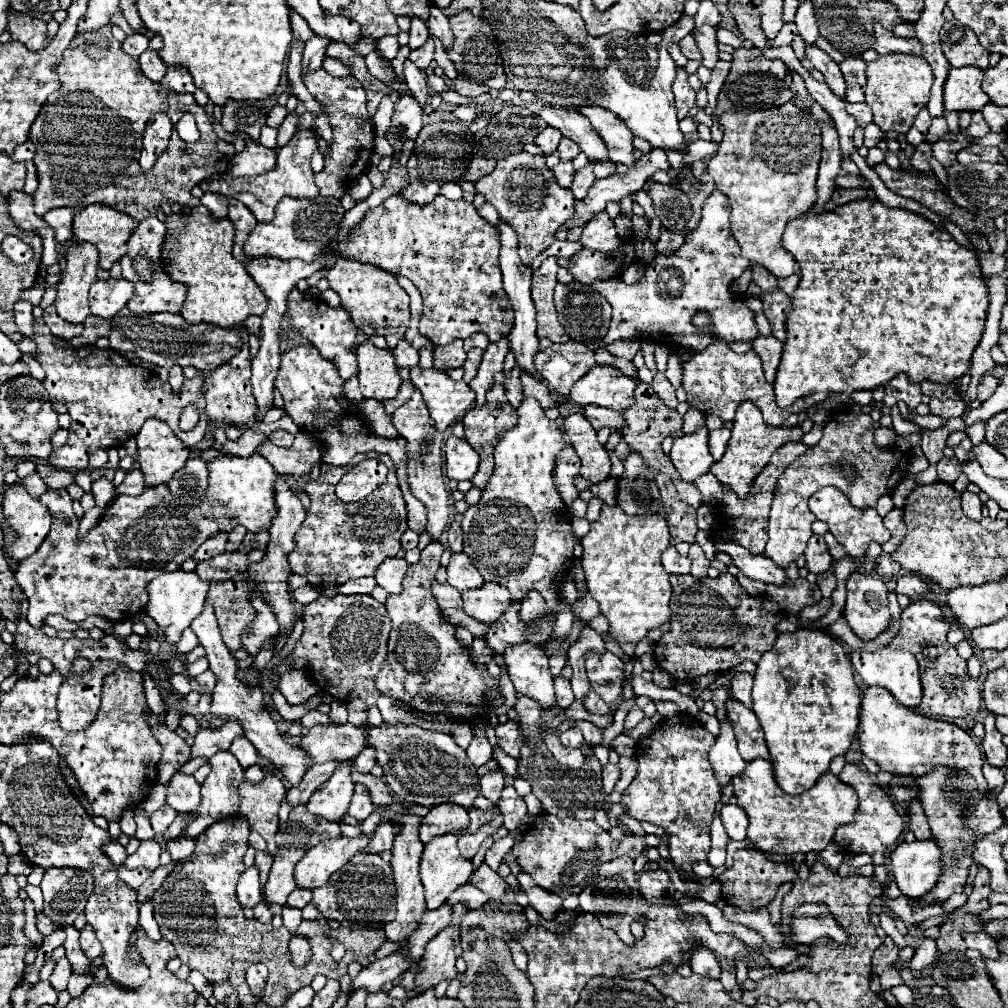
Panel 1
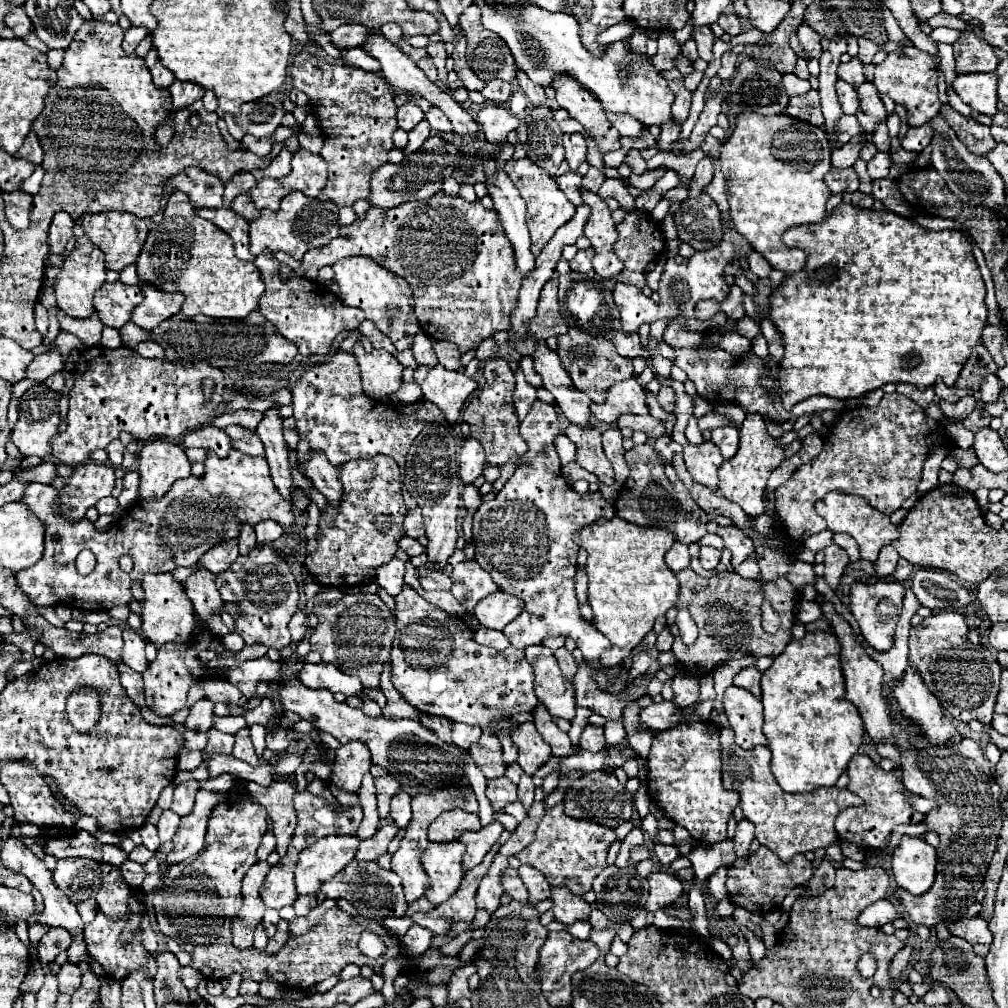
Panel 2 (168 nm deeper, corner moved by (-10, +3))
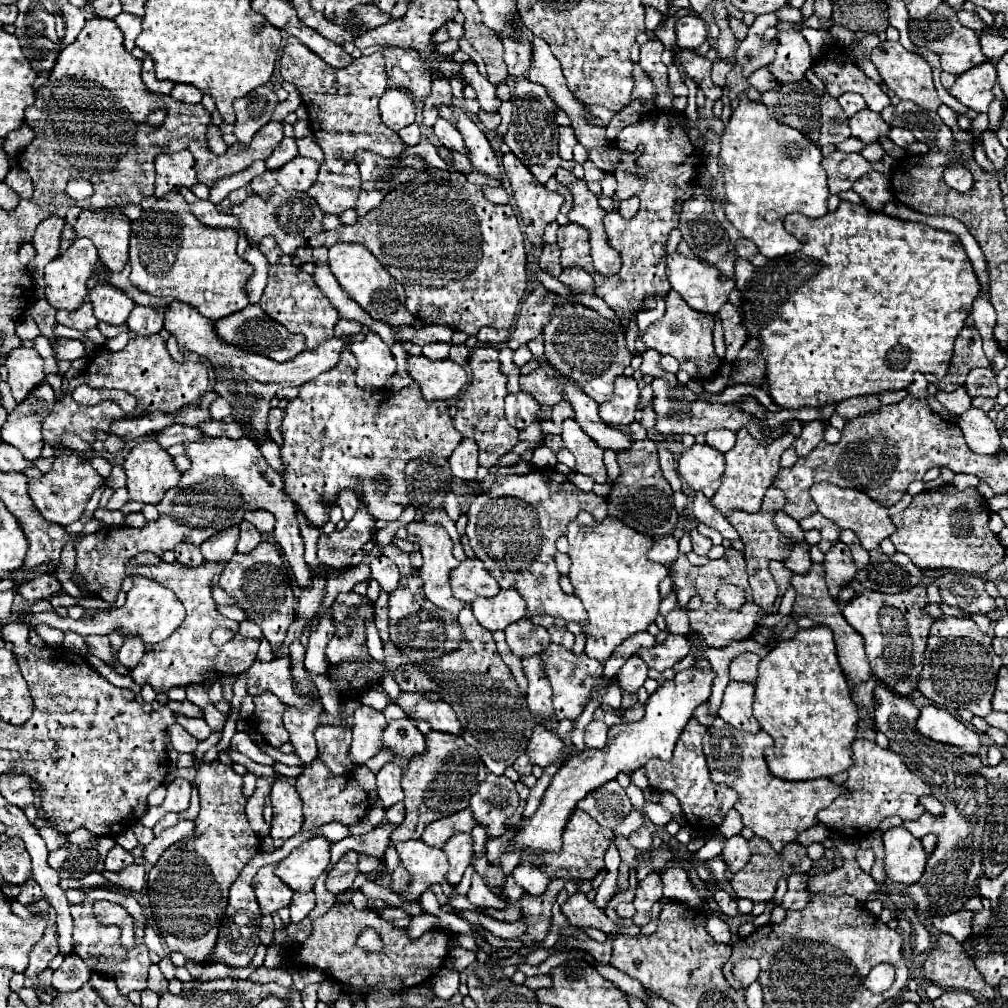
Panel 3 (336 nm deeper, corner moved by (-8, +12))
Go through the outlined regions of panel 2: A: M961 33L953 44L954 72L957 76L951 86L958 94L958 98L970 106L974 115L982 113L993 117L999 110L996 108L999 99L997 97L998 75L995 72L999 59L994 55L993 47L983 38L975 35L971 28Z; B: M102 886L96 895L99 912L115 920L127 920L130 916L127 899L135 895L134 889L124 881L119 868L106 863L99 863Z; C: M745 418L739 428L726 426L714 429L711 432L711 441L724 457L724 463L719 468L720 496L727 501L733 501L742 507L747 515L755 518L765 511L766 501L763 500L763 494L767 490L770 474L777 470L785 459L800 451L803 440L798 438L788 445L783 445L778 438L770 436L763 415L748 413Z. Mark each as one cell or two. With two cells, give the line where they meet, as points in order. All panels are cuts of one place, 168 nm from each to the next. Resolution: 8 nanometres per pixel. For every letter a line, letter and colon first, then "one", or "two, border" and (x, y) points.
A: two, border (994, 72), (968, 72), (957, 75)
B: one
C: two, border (739, 428), (736, 451), (729, 459), (724, 460)

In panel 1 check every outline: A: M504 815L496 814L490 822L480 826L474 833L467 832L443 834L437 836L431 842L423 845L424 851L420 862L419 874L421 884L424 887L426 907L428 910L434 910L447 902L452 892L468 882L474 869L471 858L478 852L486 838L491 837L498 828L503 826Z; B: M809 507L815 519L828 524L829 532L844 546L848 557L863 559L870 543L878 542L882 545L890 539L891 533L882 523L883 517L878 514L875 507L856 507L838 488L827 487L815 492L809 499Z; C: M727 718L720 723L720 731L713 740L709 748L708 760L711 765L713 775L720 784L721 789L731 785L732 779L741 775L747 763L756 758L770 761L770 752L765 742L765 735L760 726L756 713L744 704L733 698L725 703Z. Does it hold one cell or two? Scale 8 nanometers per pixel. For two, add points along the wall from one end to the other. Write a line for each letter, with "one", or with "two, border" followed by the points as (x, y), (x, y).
A: two, border (458, 834), (456, 840), (457, 848), (465, 857), (470, 859)
B: one
C: two, border (727, 716), (735, 736), (737, 752), (746, 763)

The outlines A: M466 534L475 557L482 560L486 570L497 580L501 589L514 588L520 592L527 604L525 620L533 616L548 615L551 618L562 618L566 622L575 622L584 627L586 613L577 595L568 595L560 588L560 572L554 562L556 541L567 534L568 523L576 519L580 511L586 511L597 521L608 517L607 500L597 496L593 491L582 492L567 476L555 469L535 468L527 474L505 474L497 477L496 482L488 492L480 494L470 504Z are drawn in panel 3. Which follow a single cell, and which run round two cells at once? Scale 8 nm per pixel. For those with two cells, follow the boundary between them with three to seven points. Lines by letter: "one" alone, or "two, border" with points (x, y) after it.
A: one

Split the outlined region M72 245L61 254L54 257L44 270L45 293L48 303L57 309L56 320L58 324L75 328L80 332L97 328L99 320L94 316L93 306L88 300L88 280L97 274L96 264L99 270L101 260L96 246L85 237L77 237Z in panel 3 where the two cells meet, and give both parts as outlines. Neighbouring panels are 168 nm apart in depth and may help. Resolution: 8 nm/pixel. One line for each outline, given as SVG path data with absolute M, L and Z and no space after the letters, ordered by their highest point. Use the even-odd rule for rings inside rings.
M77 237L72 245L61 254L54 257L44 270L45 293L48 303L56 309L74 311L80 308L84 301L88 300L88 280L97 274L96 264L99 270L101 260L96 246L85 237Z
M89 300L74 311L57 309L56 320L58 324L75 328L80 332L87 332L89 329L97 328L99 320L94 316L93 306Z

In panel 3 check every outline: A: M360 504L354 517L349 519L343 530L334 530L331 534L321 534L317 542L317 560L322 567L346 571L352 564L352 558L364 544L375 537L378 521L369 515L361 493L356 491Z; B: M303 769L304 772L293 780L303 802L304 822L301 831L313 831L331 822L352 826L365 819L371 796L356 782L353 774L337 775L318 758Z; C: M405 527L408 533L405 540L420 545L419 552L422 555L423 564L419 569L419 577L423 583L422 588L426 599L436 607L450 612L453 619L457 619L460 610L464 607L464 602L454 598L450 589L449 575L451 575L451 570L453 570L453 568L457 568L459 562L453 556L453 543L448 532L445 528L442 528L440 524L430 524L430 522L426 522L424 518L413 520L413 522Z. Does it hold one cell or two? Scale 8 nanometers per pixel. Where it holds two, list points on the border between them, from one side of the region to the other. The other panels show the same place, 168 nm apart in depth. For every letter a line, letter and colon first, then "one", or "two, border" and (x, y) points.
A: one
B: one
C: one

